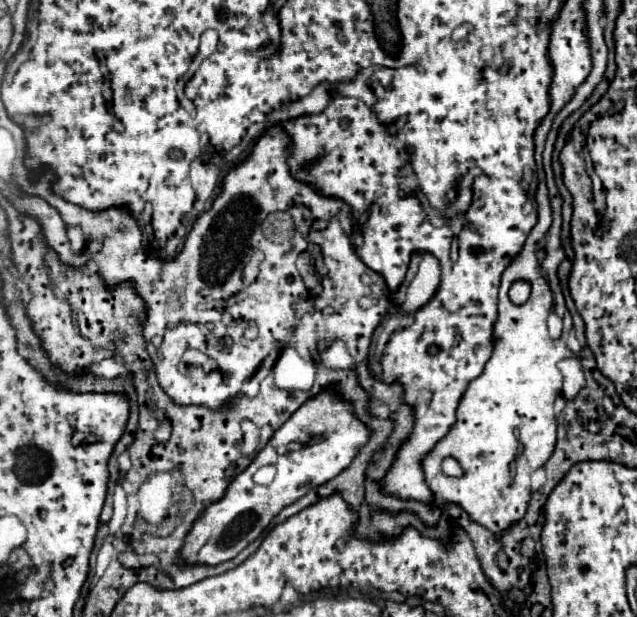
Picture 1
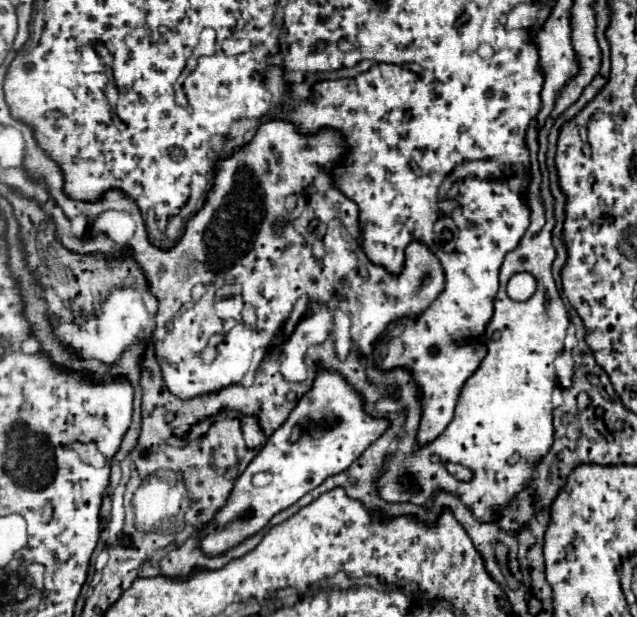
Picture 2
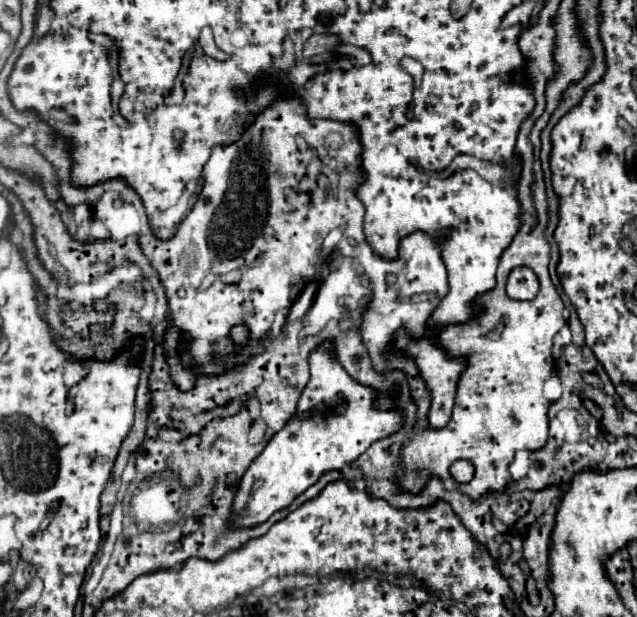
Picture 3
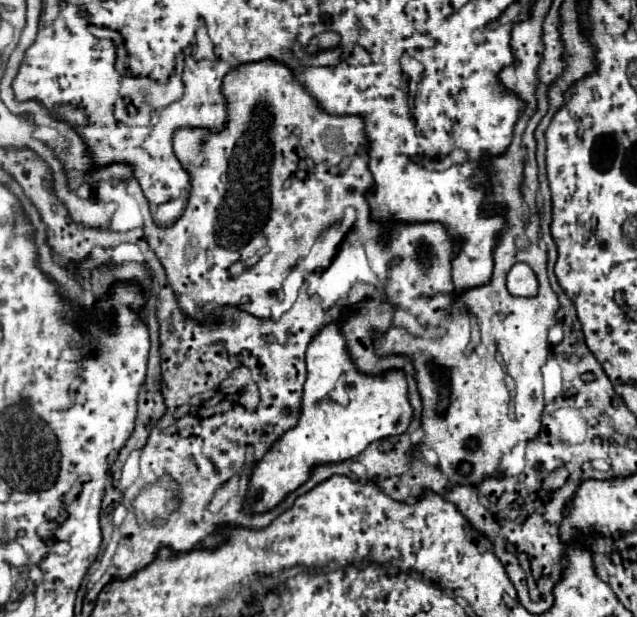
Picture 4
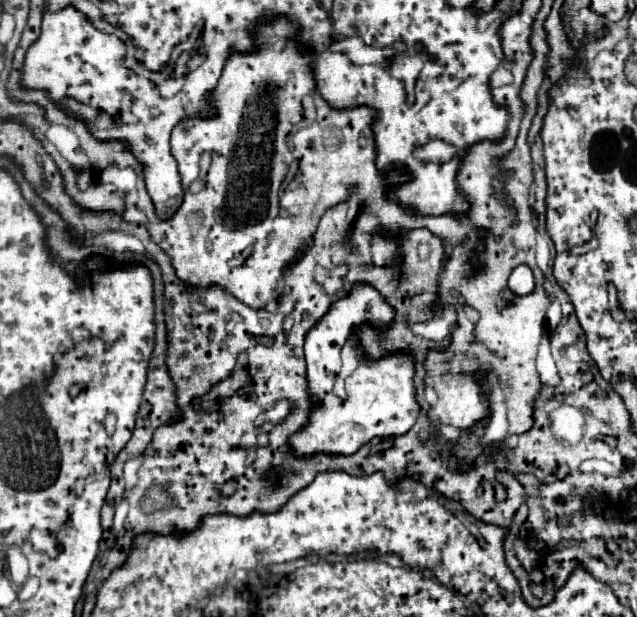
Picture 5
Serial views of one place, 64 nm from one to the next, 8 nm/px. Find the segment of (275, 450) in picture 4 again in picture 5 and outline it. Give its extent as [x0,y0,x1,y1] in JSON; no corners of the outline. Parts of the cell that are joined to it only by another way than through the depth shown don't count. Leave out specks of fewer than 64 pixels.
[290,284,420,458]

